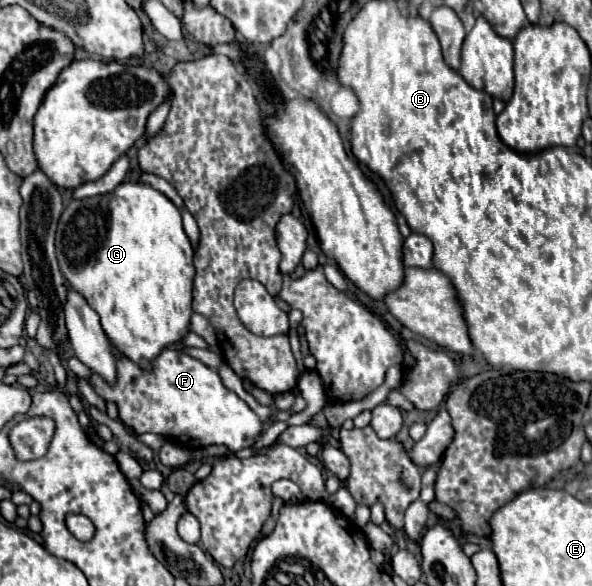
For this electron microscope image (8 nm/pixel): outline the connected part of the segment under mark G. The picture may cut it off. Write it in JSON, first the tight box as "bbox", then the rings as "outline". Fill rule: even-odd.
{"bbox":[56,182,194,370],"outline":[[[122,182],[116,190],[112,190],[110,194],[104,196],[94,196],[94,198],[84,198],[84,204],[68,204],[60,216],[58,222],[58,232],[56,232],[56,256],[58,256],[58,264],[60,270],[68,282],[68,286],[82,294],[86,298],[86,302],[90,304],[90,308],[100,316],[102,322],[102,330],[106,332],[108,340],[112,342],[112,346],[126,358],[130,358],[134,364],[138,364],[142,370],[152,370],[152,362],[154,358],[166,348],[172,346],[176,342],[180,342],[188,332],[190,332],[190,316],[192,316],[192,284],[194,284],[194,250],[190,246],[190,240],[182,228],[182,216],[180,210],[158,190],[150,188],[148,184],[134,184],[134,182]]]}

